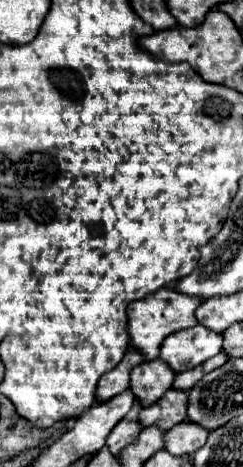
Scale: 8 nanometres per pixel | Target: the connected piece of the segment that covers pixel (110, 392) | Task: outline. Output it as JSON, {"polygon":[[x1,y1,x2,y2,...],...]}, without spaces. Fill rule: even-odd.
{"polygon":[[129,348,125,358,109,372,105,372,97,384,97,400,109,400,113,398,115,394,121,394,125,388,129,388,129,372,133,366,141,364,143,362,143,356,135,350,135,348]]}

